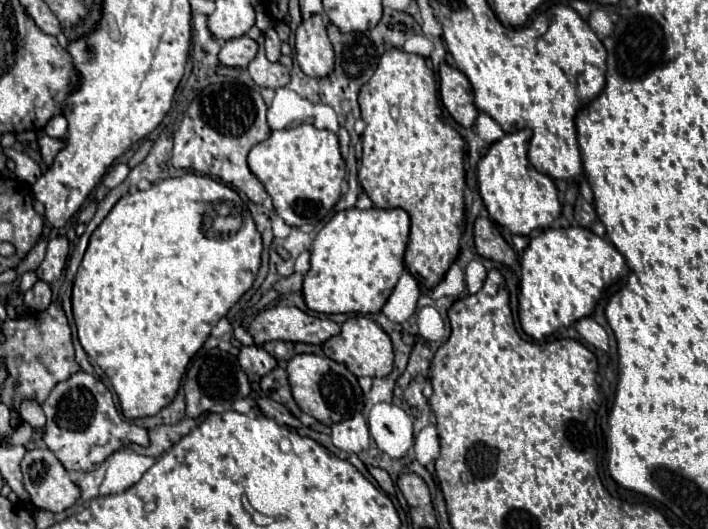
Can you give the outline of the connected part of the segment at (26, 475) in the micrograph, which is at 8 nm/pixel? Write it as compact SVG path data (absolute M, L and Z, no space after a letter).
M48 448L28 450L20 462L22 482L30 494L30 502L48 512L64 512L70 508L80 492L70 480L66 468Z

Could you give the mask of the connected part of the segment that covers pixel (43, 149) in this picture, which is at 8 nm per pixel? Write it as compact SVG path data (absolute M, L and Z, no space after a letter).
M38 130L38 132L36 132L36 142L38 142L38 146L40 146L40 154L42 154L46 166L50 166L52 158L56 156L56 152L64 146L64 140L54 140L54 138L50 138L50 136L46 134L46 130Z

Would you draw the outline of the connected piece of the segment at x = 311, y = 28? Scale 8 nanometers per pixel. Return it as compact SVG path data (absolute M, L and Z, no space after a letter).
M312 14L296 28L296 60L304 74L322 78L334 68L334 50L320 14Z

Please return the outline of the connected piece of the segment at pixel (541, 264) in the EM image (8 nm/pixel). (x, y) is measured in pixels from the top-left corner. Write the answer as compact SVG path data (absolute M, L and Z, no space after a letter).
M582 226L546 228L532 236L520 258L518 318L522 330L530 338L542 340L560 326L570 326L576 320L590 316L606 286L628 274L628 266L624 264L624 256L612 242Z

